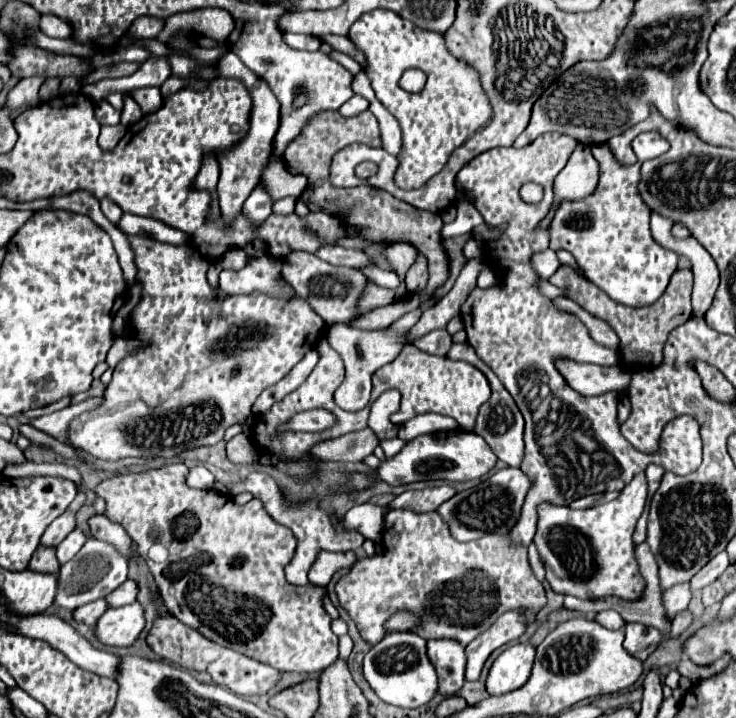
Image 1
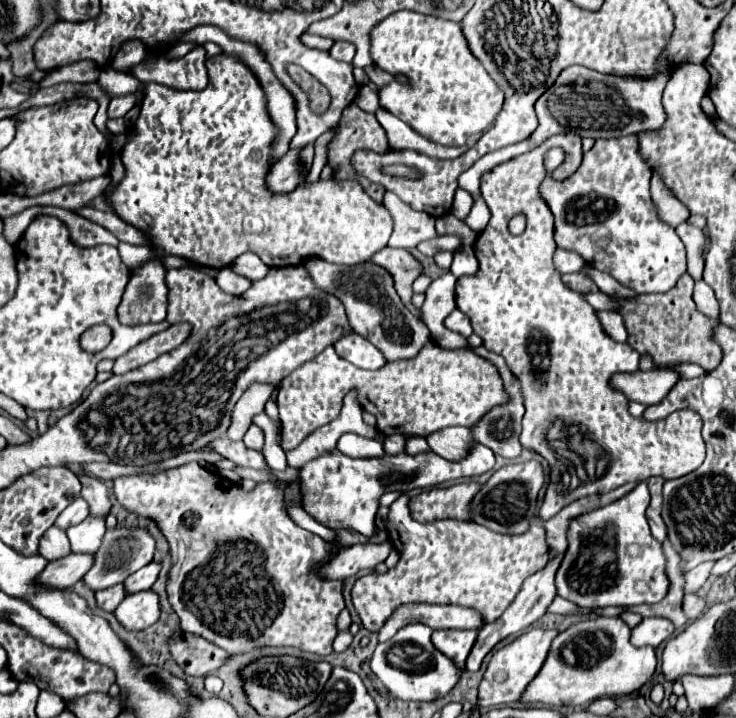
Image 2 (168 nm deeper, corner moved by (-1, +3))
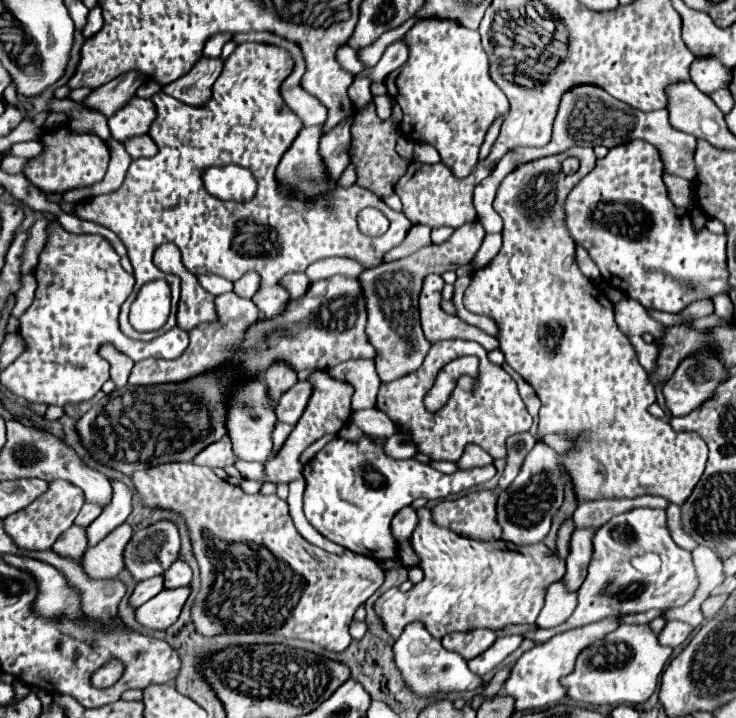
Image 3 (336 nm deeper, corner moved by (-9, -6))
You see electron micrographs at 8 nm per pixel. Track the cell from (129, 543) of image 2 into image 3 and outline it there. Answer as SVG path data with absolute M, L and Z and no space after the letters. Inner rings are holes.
M156 521L132 535L124 551L126 569L138 579L162 575L180 553L180 533L174 521Z

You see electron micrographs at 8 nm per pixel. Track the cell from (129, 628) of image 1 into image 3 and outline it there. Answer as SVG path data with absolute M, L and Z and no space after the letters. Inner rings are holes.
M190 587L164 589L160 595L156 595L156 599L150 599L136 609L136 619L148 629L168 629L172 623L176 623L190 593Z

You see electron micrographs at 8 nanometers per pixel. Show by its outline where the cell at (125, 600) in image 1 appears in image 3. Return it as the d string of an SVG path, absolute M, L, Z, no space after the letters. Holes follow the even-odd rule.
M176 561L172 563L172 567L164 573L164 585L166 589L176 589L176 587L184 587L192 581L192 569L188 567L188 563L184 561Z

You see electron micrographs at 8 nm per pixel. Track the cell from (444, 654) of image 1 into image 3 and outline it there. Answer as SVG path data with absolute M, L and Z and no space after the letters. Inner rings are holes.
M472 629L464 633L448 633L442 637L442 645L460 653L466 661L484 653L496 641L496 633L490 629Z

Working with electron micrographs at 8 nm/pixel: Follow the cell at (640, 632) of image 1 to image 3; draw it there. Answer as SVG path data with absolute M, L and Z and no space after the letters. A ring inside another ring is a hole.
M668 621L668 625L662 629L660 633L660 643L662 645L670 645L670 647L678 647L680 643L686 641L686 637L692 633L692 625L682 623L682 621Z

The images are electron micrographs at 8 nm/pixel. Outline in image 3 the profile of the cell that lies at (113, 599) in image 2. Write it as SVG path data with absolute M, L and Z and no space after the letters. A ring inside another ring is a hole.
M158 575L158 577L152 577L152 579L144 579L138 583L138 587L134 589L134 593L130 595L130 603L134 607L140 607L144 605L148 599L156 597L160 591L164 589L164 577Z

